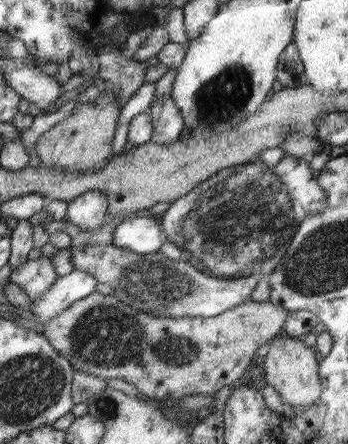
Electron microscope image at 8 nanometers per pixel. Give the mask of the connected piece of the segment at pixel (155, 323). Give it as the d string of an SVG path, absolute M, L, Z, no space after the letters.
M95 291L91 293L91 295L71 304L67 310L63 310L63 312L49 320L49 323L44 325L45 329L43 332L46 338L50 338L51 345L54 346L63 357L66 357L67 360L71 360L71 364L75 366L77 371L103 378L105 381L106 379L123 379L123 381L127 381L127 383L133 383L142 398L146 398L152 402L159 402L171 397L173 399L185 397L185 395L214 395L221 388L231 386L233 381L237 382L241 375L245 373L245 369L249 367L249 363L251 363L251 359L255 357L257 349L262 345L268 344L270 340L282 334L283 325L285 325L285 321L287 321L287 315L289 315L289 311L283 309L283 306L271 302L271 300L255 302L249 299L245 301L245 303L238 305L237 308L223 312L217 317L207 317L207 319L205 319L205 317L179 317L179 319L175 319L175 317L163 317L163 315L155 317L155 315L151 315L151 313L137 311L135 307L123 303L121 299L112 294L103 295Z

